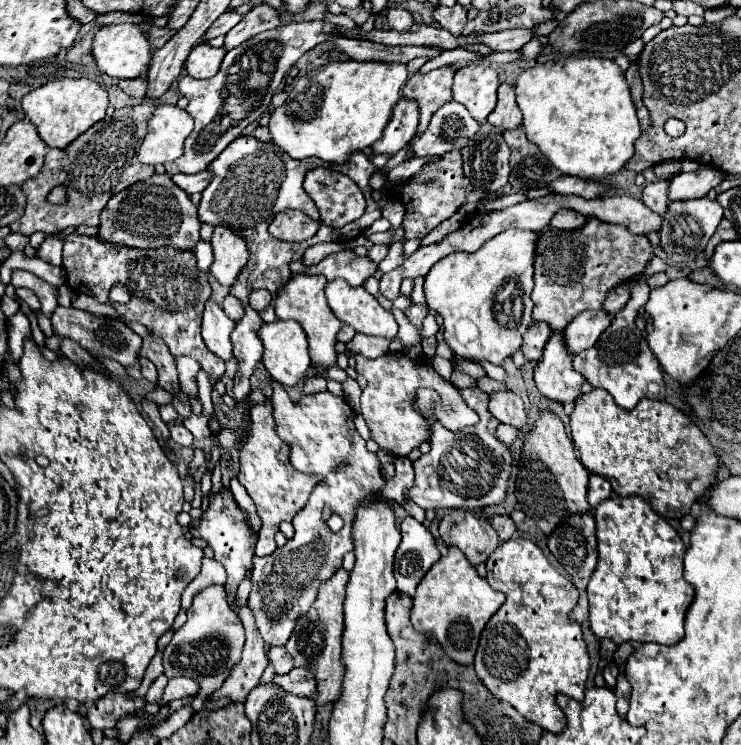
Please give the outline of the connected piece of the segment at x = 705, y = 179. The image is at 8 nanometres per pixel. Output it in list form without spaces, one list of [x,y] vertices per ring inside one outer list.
[[[701,164],[695,172],[683,172],[671,178],[669,200],[693,200],[703,198],[711,188],[717,188],[725,180],[723,170]]]

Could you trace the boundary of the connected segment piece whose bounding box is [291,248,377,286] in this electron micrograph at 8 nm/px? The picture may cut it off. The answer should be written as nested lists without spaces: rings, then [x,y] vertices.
[[[351,248],[339,250],[315,266],[305,266],[303,262],[291,262],[291,272],[303,274],[323,274],[327,280],[343,278],[351,286],[361,286],[369,276],[377,272],[377,264],[367,256],[357,256]]]

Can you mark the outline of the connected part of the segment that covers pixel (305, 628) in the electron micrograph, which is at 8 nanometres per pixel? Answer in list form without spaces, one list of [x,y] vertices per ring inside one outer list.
[[[337,568],[335,574],[319,586],[317,598],[311,604],[309,612],[299,616],[295,624],[295,632],[291,632],[291,640],[285,644],[287,652],[293,656],[295,666],[307,668],[315,672],[317,678],[317,706],[331,704],[339,698],[341,682],[343,682],[343,664],[341,664],[341,636],[343,636],[343,600],[345,600],[345,584],[349,580],[349,572]]]

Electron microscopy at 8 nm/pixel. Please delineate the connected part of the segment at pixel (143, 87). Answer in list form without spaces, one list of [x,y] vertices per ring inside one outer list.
[[[137,76],[131,80],[119,80],[119,86],[125,94],[133,98],[143,98],[147,94],[147,76]]]

